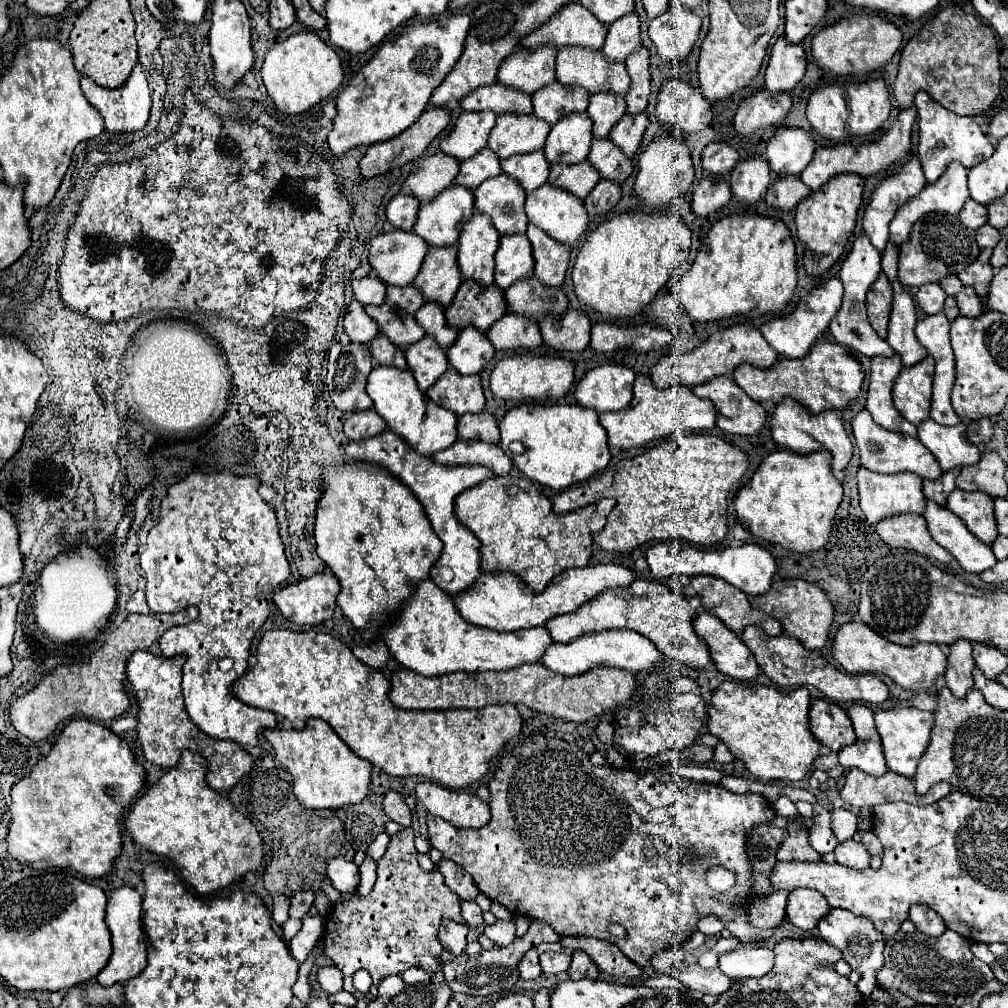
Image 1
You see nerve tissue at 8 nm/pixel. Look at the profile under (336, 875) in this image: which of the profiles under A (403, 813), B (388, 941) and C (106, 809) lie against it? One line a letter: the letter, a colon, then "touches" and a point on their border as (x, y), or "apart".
A: apart
B: touches (347, 891)
C: apart

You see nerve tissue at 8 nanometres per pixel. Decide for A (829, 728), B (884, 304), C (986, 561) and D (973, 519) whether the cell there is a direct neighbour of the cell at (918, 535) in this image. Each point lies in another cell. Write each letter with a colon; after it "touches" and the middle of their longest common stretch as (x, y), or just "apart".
A: apart
B: apart
C: touches (936, 541)
D: apart

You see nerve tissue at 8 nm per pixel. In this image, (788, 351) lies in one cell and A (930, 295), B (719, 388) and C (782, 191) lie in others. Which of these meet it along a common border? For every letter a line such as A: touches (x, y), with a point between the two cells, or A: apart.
A: apart
B: apart
C: apart

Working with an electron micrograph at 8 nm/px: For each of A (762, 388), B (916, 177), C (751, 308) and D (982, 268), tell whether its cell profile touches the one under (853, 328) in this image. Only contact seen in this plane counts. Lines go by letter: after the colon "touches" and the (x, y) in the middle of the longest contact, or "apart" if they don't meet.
A: touches (845, 346)
B: touches (872, 243)
C: apart
D: apart

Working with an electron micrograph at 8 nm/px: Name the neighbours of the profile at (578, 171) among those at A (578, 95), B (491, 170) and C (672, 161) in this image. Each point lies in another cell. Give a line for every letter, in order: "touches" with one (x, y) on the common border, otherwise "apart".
A: apart
B: apart
C: apart

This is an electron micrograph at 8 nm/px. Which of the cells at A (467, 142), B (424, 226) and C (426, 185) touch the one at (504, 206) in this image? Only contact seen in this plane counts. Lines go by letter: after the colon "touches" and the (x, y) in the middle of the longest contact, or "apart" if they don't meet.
A: apart
B: touches (474, 200)
C: apart

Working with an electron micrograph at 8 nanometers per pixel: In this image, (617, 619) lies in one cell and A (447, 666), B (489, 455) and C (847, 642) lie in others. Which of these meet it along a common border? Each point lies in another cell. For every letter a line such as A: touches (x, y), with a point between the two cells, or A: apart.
A: touches (549, 634)
B: apart
C: apart

